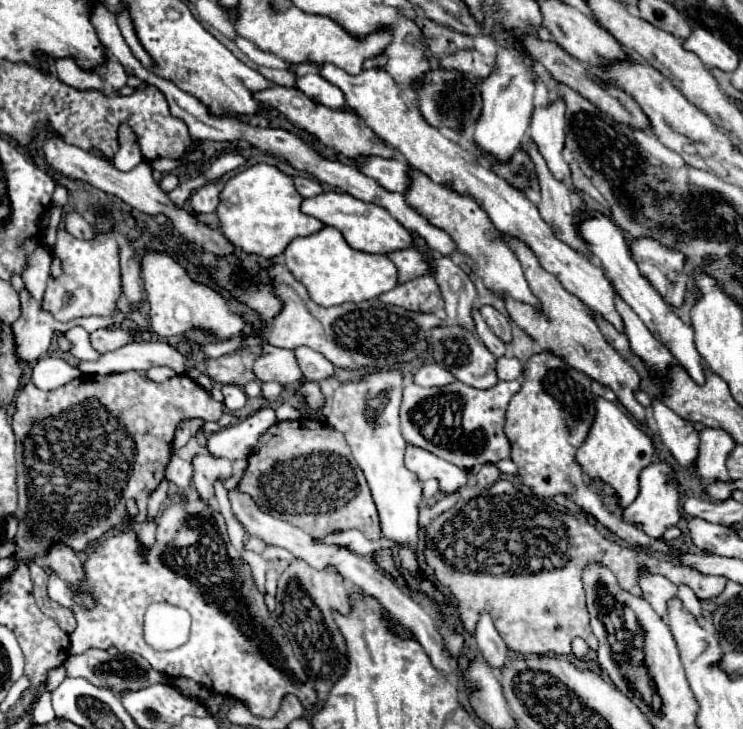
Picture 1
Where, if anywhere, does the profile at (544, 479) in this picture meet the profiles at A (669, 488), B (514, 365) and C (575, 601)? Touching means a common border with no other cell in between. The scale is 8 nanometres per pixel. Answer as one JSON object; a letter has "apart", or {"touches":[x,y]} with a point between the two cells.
{"A":{"touches":[640,529]},"B":{"touches":[523,372]},"C":{"touches":[539,496]}}

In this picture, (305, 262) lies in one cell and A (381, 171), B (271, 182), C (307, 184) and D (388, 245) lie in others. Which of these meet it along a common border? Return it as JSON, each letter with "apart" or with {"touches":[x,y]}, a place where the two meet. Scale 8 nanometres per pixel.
{"A":"apart","B":{"touches":[302,236]},"C":"apart","D":{"touches":[350,245]}}

